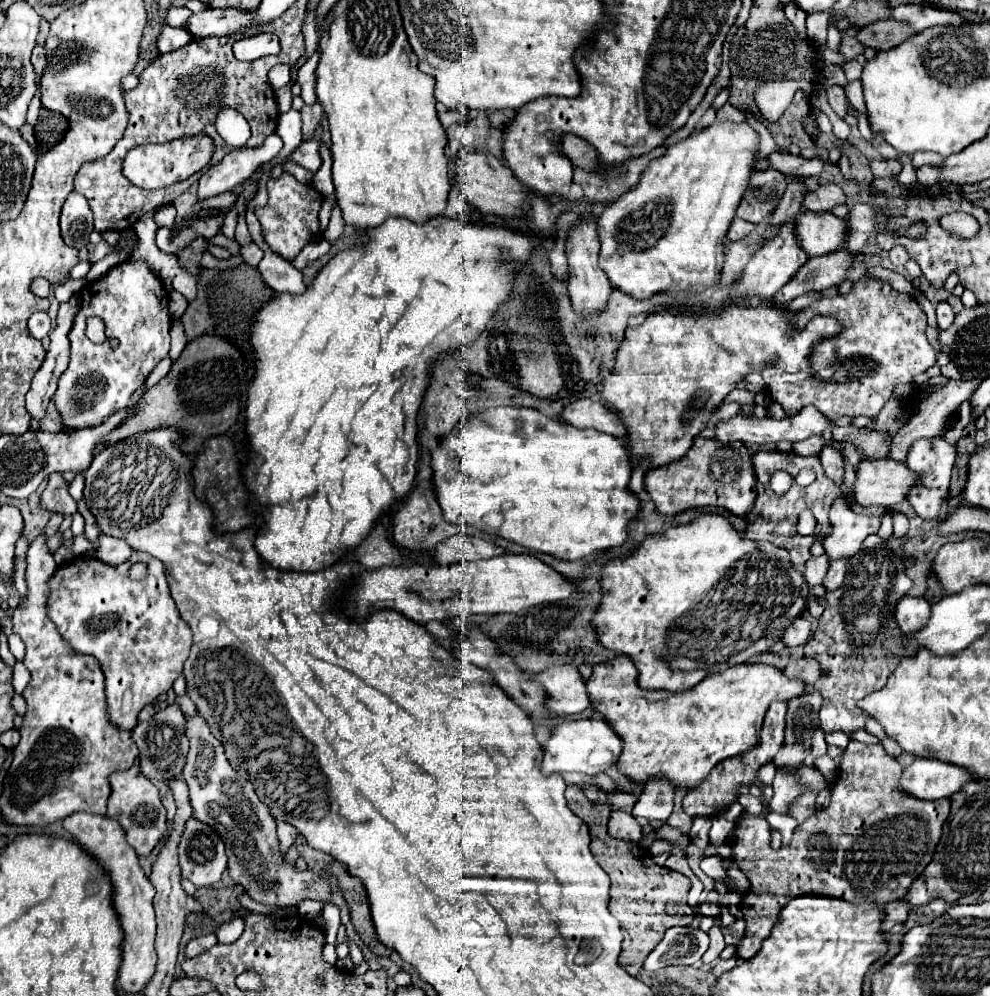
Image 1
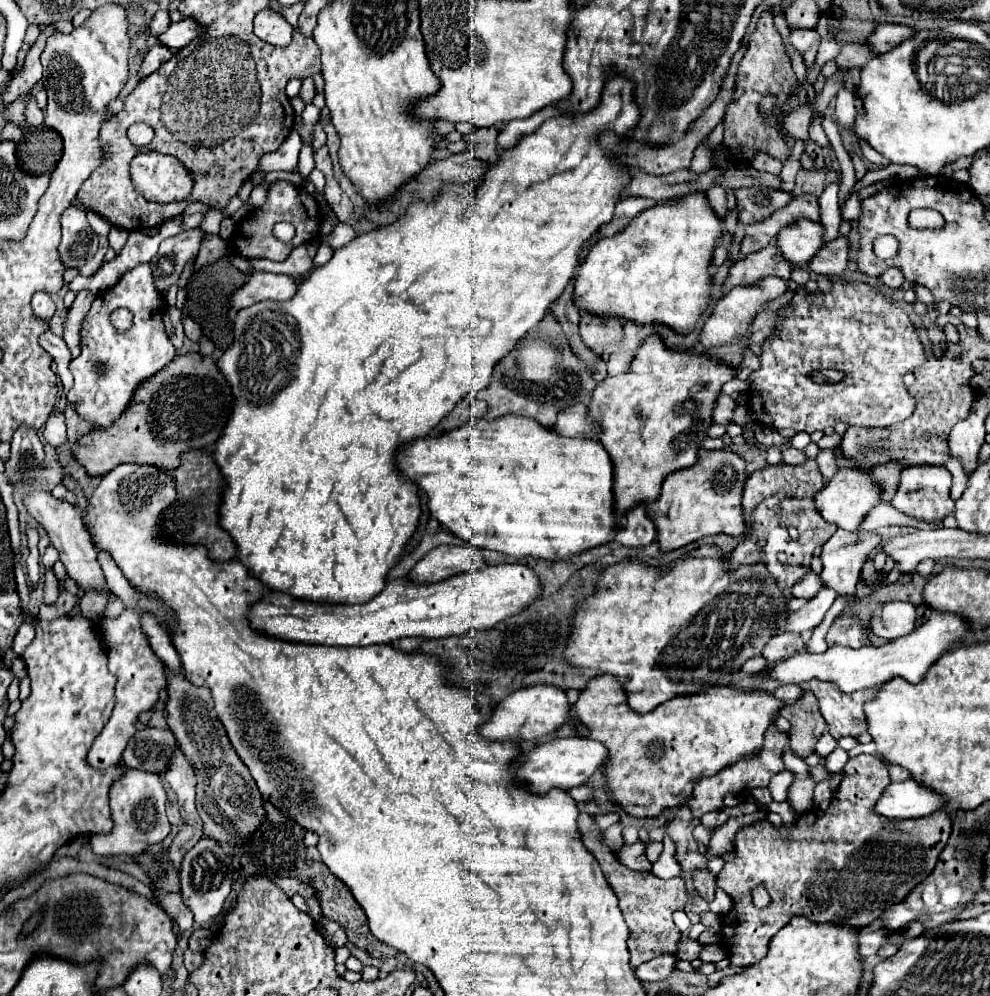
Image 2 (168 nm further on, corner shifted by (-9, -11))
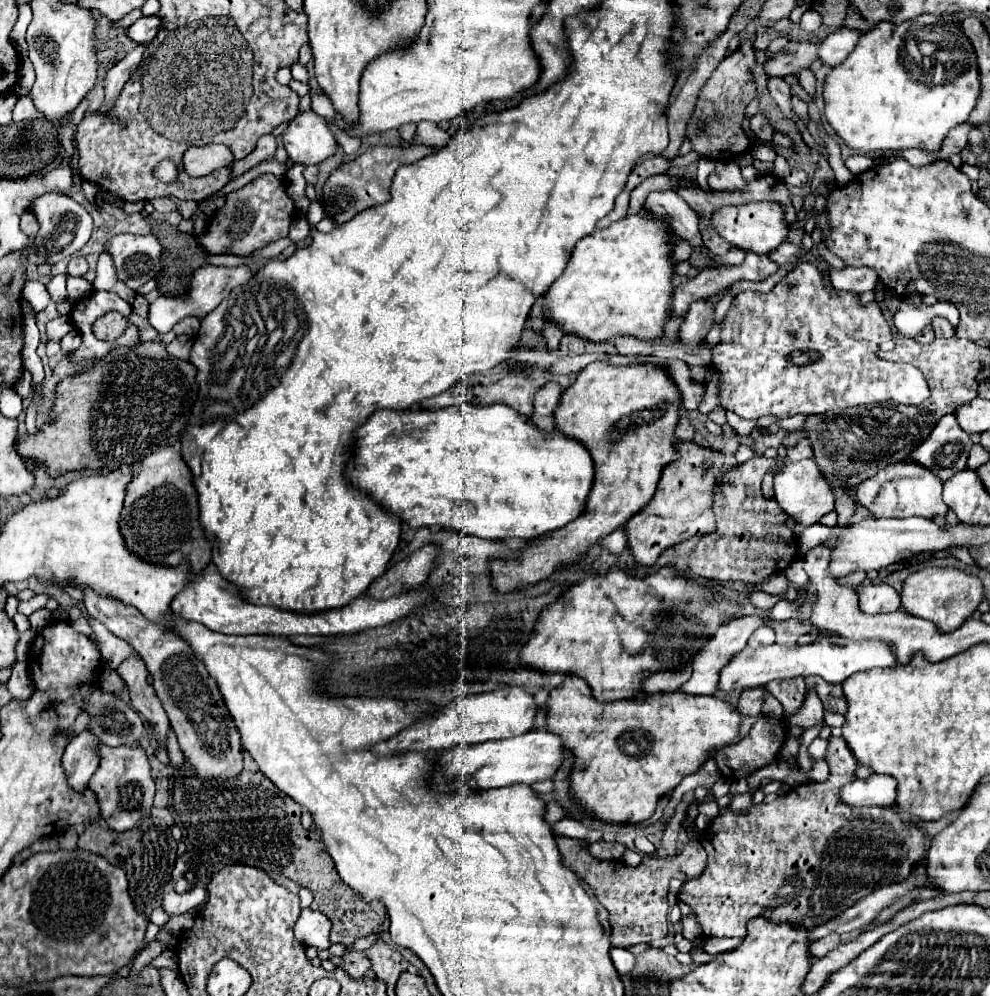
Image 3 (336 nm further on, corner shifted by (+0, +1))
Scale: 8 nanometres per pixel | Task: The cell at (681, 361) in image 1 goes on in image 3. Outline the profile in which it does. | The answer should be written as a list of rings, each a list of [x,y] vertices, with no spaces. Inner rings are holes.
[[[593,362],[579,372],[577,380],[561,396],[555,422],[565,436],[583,442],[593,456],[595,482],[587,510],[571,526],[537,538],[523,554],[507,556],[507,560],[505,556],[497,558],[491,564],[491,572],[499,592],[535,584],[549,578],[557,566],[575,564],[589,546],[617,530],[651,500],[663,466],[679,458],[675,428],[681,404],[681,392],[667,366],[651,362],[633,362],[627,366]]]

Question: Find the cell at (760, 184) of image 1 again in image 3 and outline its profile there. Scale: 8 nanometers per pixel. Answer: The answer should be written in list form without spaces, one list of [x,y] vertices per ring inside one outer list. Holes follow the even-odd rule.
[[[719,162],[717,170],[707,178],[713,190],[741,190],[747,182],[741,176],[741,168],[735,162]]]

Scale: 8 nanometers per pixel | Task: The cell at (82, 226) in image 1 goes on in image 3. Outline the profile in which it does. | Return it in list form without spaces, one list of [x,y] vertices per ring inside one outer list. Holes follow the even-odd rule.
[[[43,194],[43,198],[37,198],[31,208],[35,210],[35,216],[39,220],[39,236],[33,240],[33,256],[35,258],[27,258],[29,262],[33,264],[57,264],[59,260],[67,258],[67,256],[73,256],[75,252],[79,252],[89,236],[91,236],[91,230],[93,230],[93,220],[89,216],[89,212],[77,204],[71,196],[67,194]]]

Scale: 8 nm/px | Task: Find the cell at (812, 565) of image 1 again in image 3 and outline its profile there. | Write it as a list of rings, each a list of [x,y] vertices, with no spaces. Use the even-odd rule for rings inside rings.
[[[783,572],[779,574],[773,574],[771,578],[767,578],[767,582],[761,582],[761,584],[755,584],[757,590],[763,590],[763,592],[769,592],[769,594],[775,594],[775,596],[781,596],[785,594],[787,586],[789,586],[789,580]]]

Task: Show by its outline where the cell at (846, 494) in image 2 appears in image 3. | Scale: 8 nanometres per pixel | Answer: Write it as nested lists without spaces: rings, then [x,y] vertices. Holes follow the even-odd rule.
[[[813,458],[803,460],[803,462],[793,462],[787,464],[777,476],[775,476],[775,500],[779,502],[779,506],[783,510],[787,510],[787,514],[791,514],[801,526],[797,530],[797,534],[809,526],[819,522],[825,514],[835,510],[835,494],[833,494],[833,486],[831,482],[823,476],[823,472],[819,470],[817,462]]]

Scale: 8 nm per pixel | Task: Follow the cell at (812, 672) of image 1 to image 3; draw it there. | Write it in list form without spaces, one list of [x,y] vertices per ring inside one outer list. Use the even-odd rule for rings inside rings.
[[[757,686],[757,688],[751,688],[751,690],[745,690],[741,694],[741,700],[737,704],[737,710],[745,716],[755,716],[761,712],[761,706],[765,702],[765,694],[767,694],[767,688],[765,686]]]

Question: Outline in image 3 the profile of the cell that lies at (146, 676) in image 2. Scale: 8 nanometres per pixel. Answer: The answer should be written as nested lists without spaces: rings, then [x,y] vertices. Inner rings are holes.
[[[91,730],[77,734],[65,748],[63,768],[75,790],[85,790],[99,766],[99,738]]]

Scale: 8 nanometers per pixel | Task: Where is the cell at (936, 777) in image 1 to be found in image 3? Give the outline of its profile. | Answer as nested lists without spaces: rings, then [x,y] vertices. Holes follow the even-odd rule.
[[[889,774],[855,780],[841,790],[841,800],[849,806],[897,806],[897,780]]]

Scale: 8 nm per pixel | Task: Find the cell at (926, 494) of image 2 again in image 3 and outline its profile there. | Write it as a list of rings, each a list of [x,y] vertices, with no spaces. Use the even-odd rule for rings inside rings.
[[[911,460],[893,462],[857,486],[857,502],[869,508],[877,518],[933,518],[935,514],[947,514],[949,510],[941,498],[941,490],[943,482],[933,470],[927,470],[927,466],[921,466]]]

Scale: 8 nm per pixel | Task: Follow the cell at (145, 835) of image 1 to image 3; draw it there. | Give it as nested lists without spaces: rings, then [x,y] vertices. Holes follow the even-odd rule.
[[[99,746],[101,750],[101,764],[97,772],[89,780],[89,788],[97,794],[101,804],[101,814],[107,822],[107,826],[115,832],[131,830],[139,820],[147,818],[153,808],[153,796],[155,796],[155,782],[151,778],[151,766],[147,762],[147,754],[141,746],[125,748],[109,748]]]

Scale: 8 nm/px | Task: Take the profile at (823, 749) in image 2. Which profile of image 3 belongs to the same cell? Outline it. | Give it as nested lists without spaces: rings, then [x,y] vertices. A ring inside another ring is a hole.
[[[807,692],[807,698],[803,702],[803,708],[799,710],[799,714],[795,718],[791,718],[791,724],[797,724],[797,726],[803,726],[803,728],[813,728],[813,726],[823,726],[825,720],[823,720],[823,704],[821,700],[817,698],[815,692]]]

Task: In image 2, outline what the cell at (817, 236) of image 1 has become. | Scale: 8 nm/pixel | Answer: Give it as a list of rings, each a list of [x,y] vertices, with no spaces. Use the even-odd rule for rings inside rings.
[[[798,218],[796,222],[792,222],[792,226],[786,226],[784,230],[780,230],[780,234],[776,234],[776,246],[780,254],[788,258],[788,262],[806,266],[812,254],[816,254],[824,246],[822,224]]]

